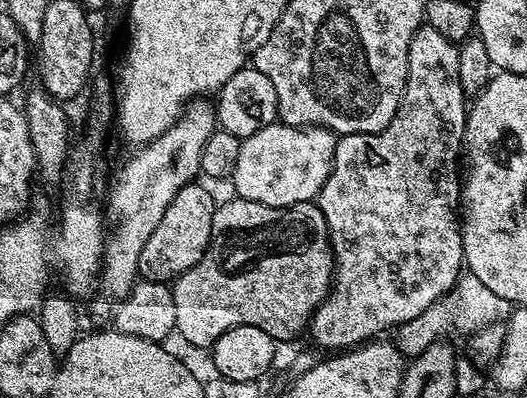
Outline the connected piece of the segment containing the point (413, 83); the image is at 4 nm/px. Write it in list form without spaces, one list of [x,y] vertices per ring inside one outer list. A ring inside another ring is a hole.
[[[421,24],[420,29],[410,39],[410,55],[408,56],[408,78],[404,94],[400,100],[394,119],[382,131],[377,133],[345,133],[337,140],[336,154],[330,175],[320,189],[318,204],[328,220],[328,236],[332,238],[332,259],[334,262],[334,284],[328,292],[328,297],[316,310],[316,316],[310,322],[310,334],[321,345],[324,351],[347,351],[355,346],[363,345],[379,338],[387,329],[395,330],[410,319],[417,318],[422,311],[444,297],[461,277],[464,263],[464,235],[462,232],[462,217],[458,210],[462,205],[462,173],[456,169],[456,160],[462,157],[462,142],[464,140],[464,119],[466,116],[466,94],[462,91],[462,83],[458,80],[458,55],[460,45],[446,39],[439,31],[428,24]]]

